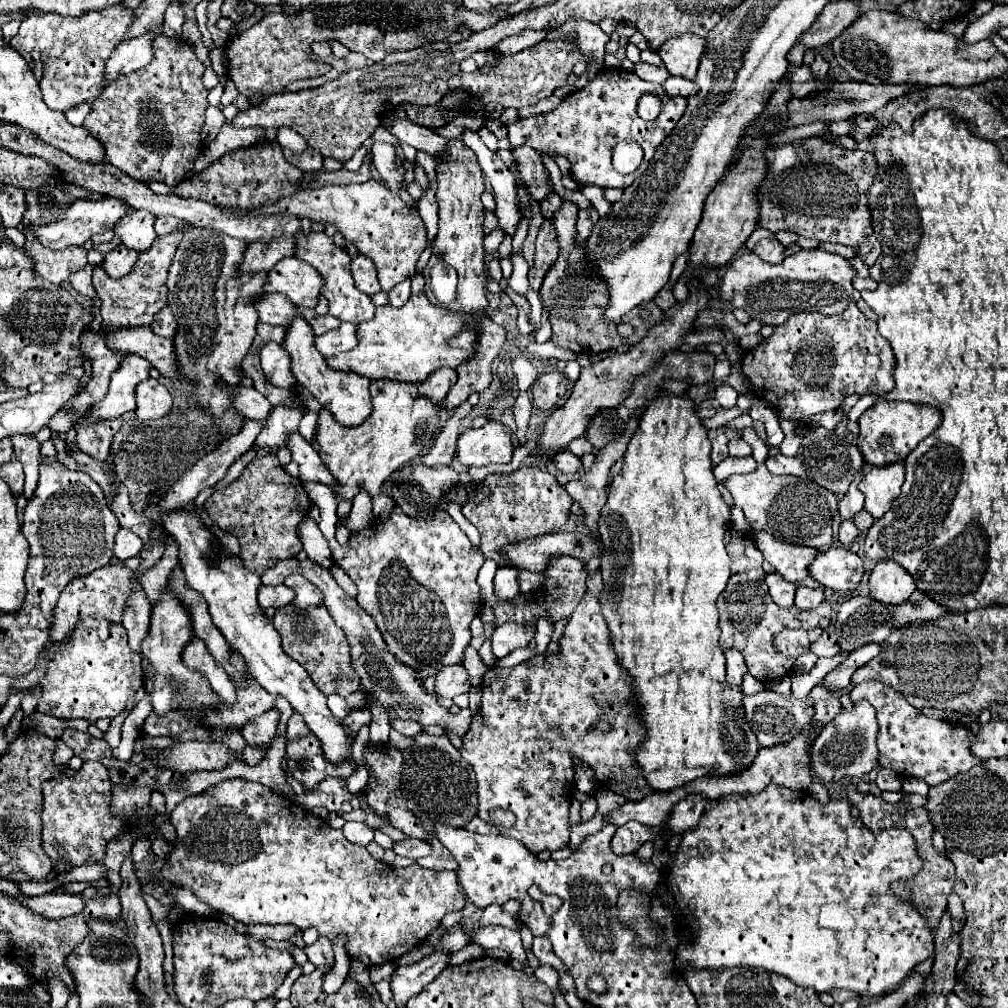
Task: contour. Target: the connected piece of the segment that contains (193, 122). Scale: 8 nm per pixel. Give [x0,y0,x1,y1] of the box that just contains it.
[83,34,209,186]

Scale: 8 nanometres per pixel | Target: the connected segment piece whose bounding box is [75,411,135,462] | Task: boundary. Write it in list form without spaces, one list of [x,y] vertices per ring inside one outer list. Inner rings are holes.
[[[135,411],[127,412],[117,420],[109,420],[109,422],[97,422],[97,424],[87,424],[85,418],[79,420],[77,424],[77,446],[97,458],[97,460],[105,460],[109,456],[109,446],[111,446],[111,438],[115,436],[115,432],[121,428],[123,421],[135,419]]]

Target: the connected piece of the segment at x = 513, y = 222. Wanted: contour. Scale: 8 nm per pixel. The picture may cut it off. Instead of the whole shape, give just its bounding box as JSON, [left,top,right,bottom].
[463,130,523,236]

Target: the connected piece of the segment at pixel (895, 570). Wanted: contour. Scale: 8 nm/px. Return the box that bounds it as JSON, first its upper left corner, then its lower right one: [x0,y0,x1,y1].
[869,560,913,604]

